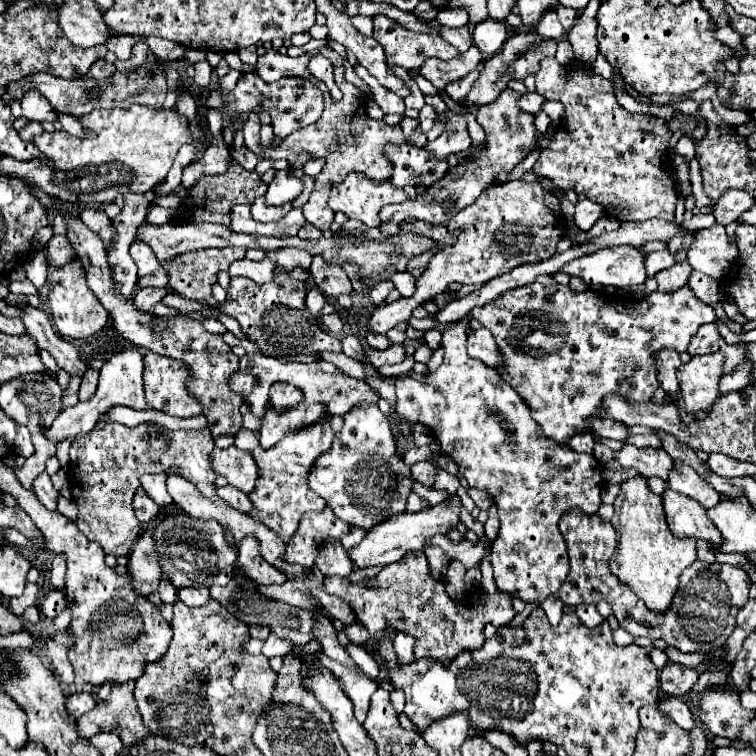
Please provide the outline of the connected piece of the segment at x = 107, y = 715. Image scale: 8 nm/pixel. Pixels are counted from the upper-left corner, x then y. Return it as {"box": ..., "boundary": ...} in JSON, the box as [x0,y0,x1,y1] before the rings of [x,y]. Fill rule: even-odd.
{"box":[76,681,150,749],"boundary":[[[134,681],[112,685],[112,693],[106,701],[98,701],[92,711],[88,711],[80,719],[76,719],[76,733],[80,733],[80,737],[84,737],[84,739],[90,739],[92,735],[96,735],[100,731],[112,731],[122,739],[124,747],[130,749],[130,747],[140,745],[140,741],[144,741],[144,737],[148,737],[150,731],[142,723],[142,717],[140,717],[140,711],[136,707],[132,691],[134,691]]]}

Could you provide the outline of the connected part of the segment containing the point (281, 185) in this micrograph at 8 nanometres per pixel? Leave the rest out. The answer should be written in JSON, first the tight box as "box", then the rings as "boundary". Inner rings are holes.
{"box":[264,171,302,207],"boundary":[[[276,171],[264,199],[266,199],[266,205],[276,207],[276,205],[294,201],[300,193],[302,193],[302,183],[296,177],[288,177],[288,171]]]}

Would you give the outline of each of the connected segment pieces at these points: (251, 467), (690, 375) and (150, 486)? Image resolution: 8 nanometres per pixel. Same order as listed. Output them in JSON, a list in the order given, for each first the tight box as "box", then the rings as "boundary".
[{"box":[212,445,258,493],"boundary":[[[234,445],[228,449],[214,449],[212,451],[212,463],[216,475],[224,475],[228,479],[228,485],[244,489],[250,493],[254,489],[256,477],[258,477],[258,465],[248,451],[240,451]]]},{"box":[678,353,722,413],"boundary":[[[722,353],[692,357],[678,369],[678,383],[686,413],[700,413],[712,407],[718,397],[718,381],[722,377]]]},{"box":[140,473,172,507],"boundary":[[[154,473],[154,475],[142,475],[140,477],[142,489],[160,505],[160,507],[168,507],[172,505],[172,497],[166,491],[166,473]]]}]

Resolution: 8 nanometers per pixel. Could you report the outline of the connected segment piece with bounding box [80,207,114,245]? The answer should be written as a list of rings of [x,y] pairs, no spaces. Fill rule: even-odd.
[[[86,207],[80,211],[80,219],[94,231],[100,235],[100,239],[108,245],[110,239],[114,237],[114,227],[108,219],[108,215],[102,211],[102,209],[96,209],[96,207]]]

